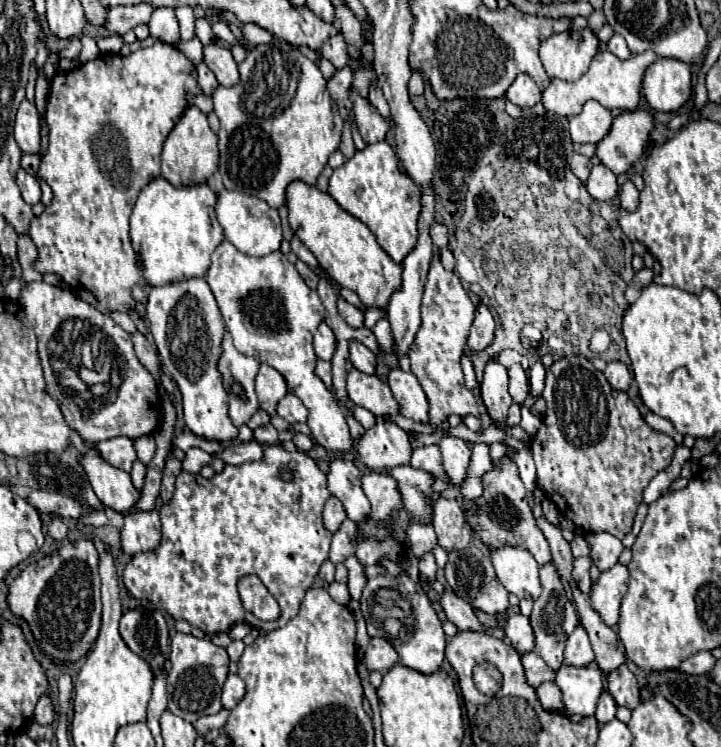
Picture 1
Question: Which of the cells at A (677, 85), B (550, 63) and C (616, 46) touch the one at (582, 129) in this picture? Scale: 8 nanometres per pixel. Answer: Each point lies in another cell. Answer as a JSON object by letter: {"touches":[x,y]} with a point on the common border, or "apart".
{"A":"apart","B":"apart","C":"apart"}

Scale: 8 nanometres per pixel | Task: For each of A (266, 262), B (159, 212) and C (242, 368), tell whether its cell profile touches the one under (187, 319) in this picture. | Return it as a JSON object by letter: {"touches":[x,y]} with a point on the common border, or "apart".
{"A":{"touches":[216,302]},"B":{"touches":[176,282]},"C":{"touches":[223,384]}}

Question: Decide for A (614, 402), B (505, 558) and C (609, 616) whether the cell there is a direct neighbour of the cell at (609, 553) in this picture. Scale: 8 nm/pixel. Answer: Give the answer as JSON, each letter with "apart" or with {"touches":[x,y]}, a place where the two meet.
{"A":{"touches":[604,531]},"B":"apart","C":{"touches":[610,567]}}

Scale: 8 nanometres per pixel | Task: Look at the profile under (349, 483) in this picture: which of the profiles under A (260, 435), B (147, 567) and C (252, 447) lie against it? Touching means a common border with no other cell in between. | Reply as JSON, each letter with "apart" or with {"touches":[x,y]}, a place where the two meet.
{"A":"apart","B":{"touches":[327,484]},"C":"apart"}

